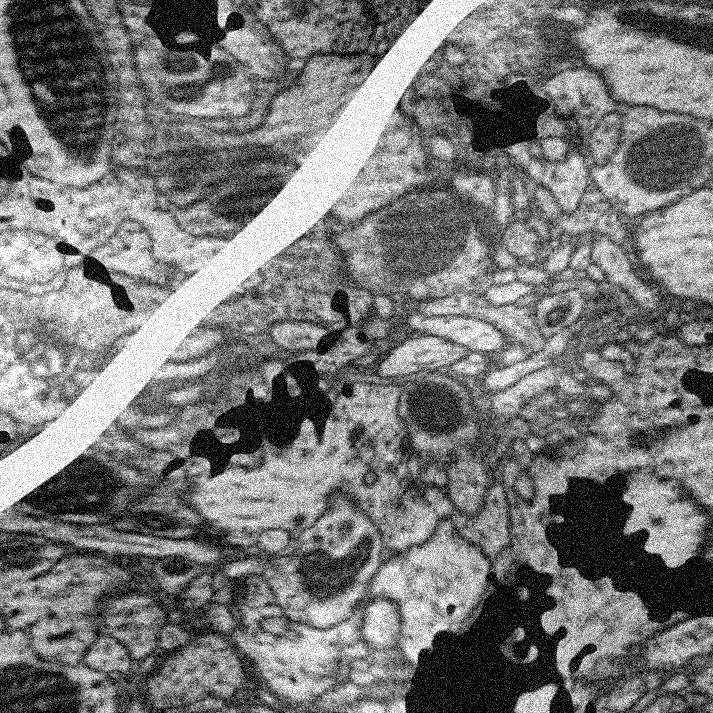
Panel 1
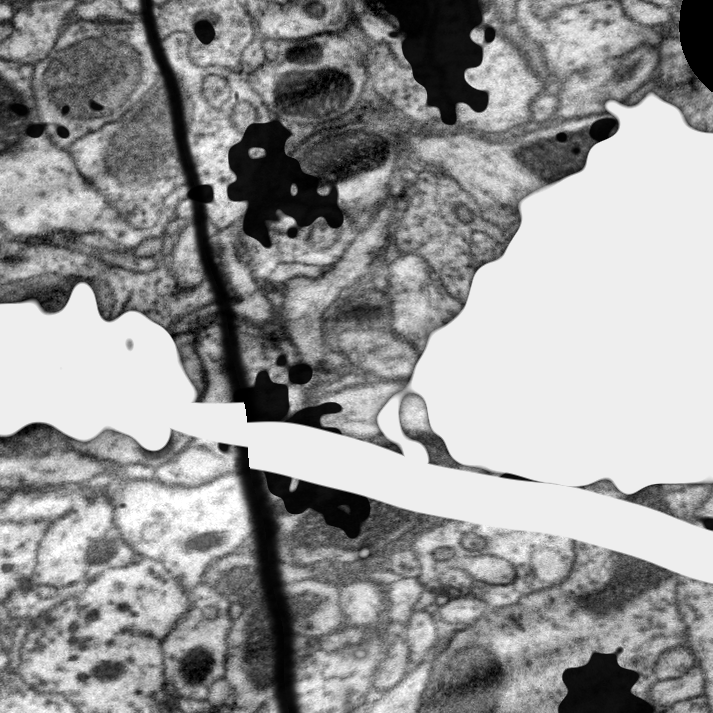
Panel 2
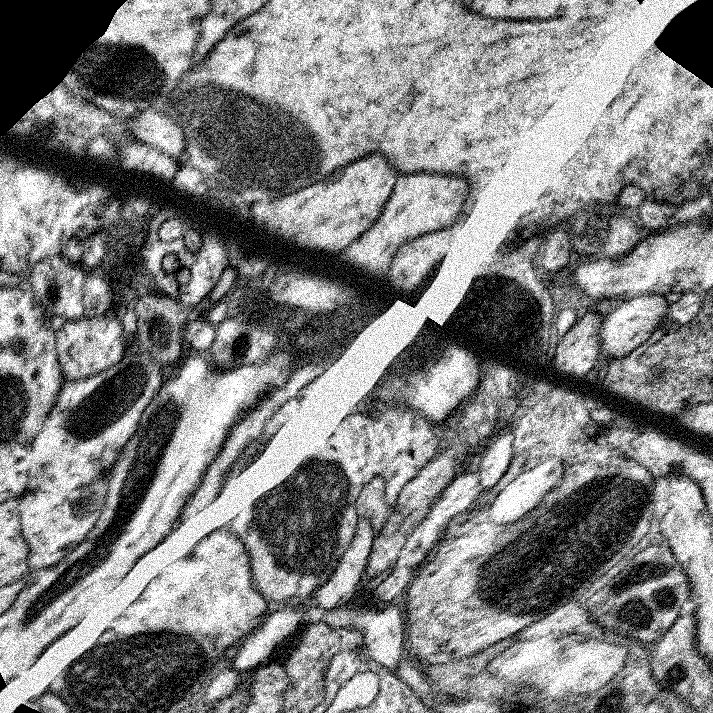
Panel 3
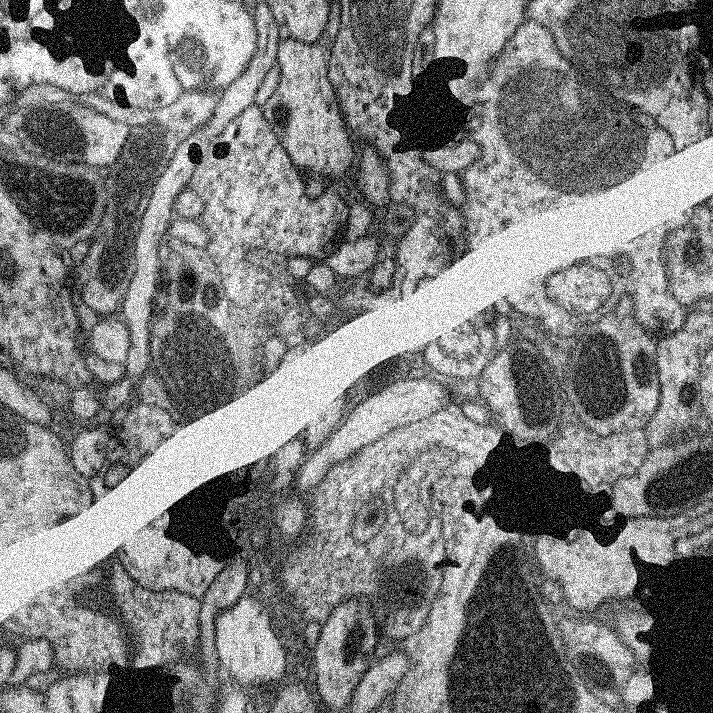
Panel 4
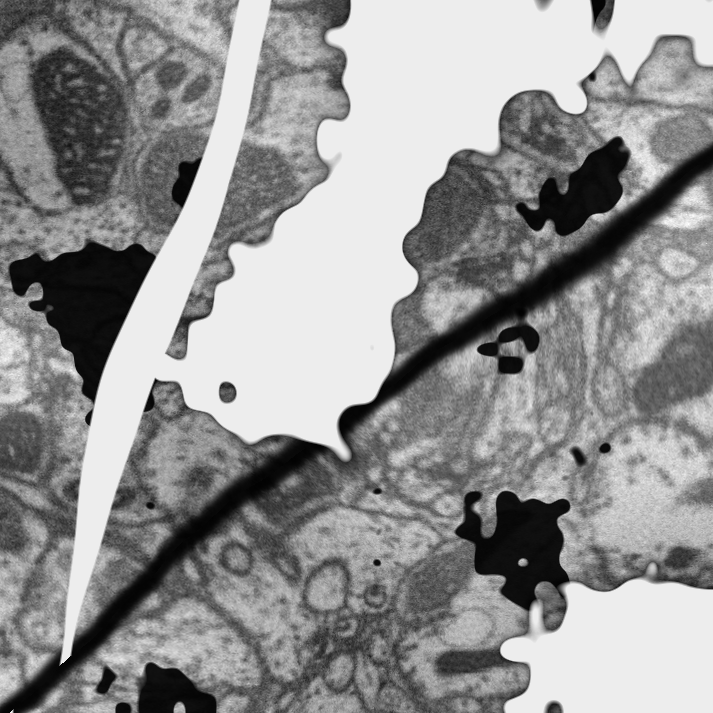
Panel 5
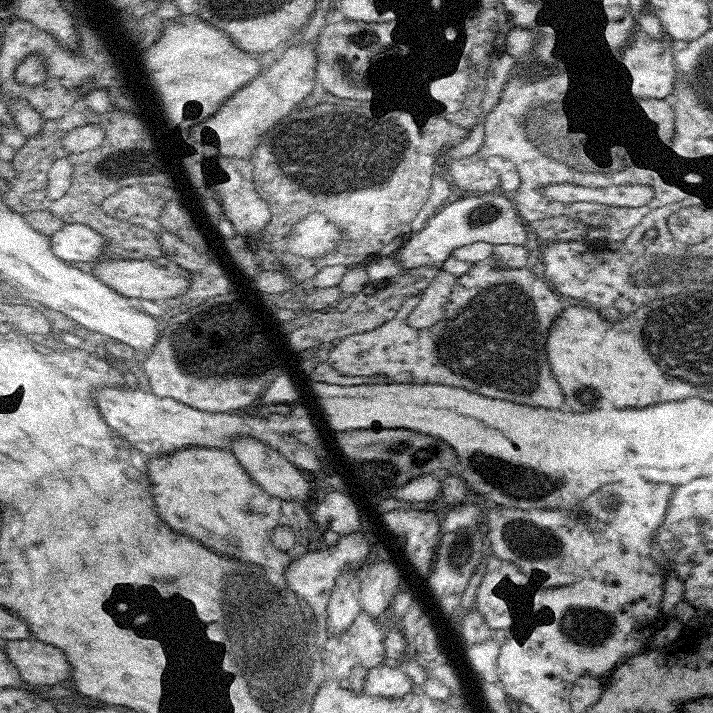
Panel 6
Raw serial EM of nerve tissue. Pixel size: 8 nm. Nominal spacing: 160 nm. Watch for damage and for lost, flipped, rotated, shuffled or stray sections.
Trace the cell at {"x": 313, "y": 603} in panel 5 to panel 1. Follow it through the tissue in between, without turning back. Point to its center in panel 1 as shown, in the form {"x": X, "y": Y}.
{"x": 382, "y": 623}

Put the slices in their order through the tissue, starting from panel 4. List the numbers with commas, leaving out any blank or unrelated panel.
4, 2, 6, 3, 1, 5

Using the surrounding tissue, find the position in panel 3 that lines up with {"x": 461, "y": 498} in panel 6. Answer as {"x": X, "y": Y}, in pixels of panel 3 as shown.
{"x": 198, "y": 332}

